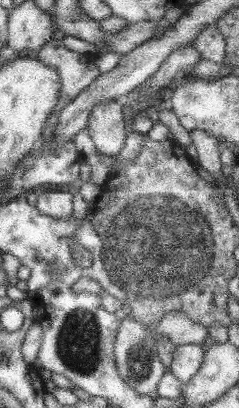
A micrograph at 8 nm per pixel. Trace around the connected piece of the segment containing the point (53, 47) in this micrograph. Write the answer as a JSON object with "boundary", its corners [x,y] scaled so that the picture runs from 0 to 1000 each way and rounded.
{"boundary":[[[222,91],[146,137],[247,179],[255,221],[234,284],[423,181],[402,159],[402,130],[339,132],[280,120],[259,96]]]}

